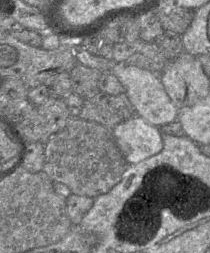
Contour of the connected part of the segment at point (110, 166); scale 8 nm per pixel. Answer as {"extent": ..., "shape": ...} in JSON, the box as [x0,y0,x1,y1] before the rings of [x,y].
{"extent":[43,118,129,198],"shape":[[[71,118],[68,124],[59,132],[52,135],[44,144],[45,158],[43,172],[53,182],[65,184],[72,194],[95,198],[109,192],[119,183],[129,164],[118,148],[112,130],[93,121],[82,118]]]}

